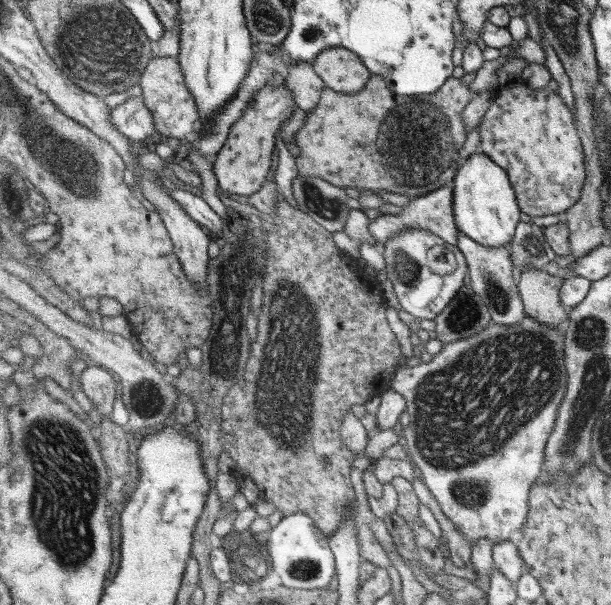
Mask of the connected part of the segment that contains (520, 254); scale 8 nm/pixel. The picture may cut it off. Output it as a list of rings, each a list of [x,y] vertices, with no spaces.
[[[521,222],[509,246],[512,249],[515,270],[519,274],[529,268],[546,266],[557,254],[546,238],[545,227],[534,222]]]

